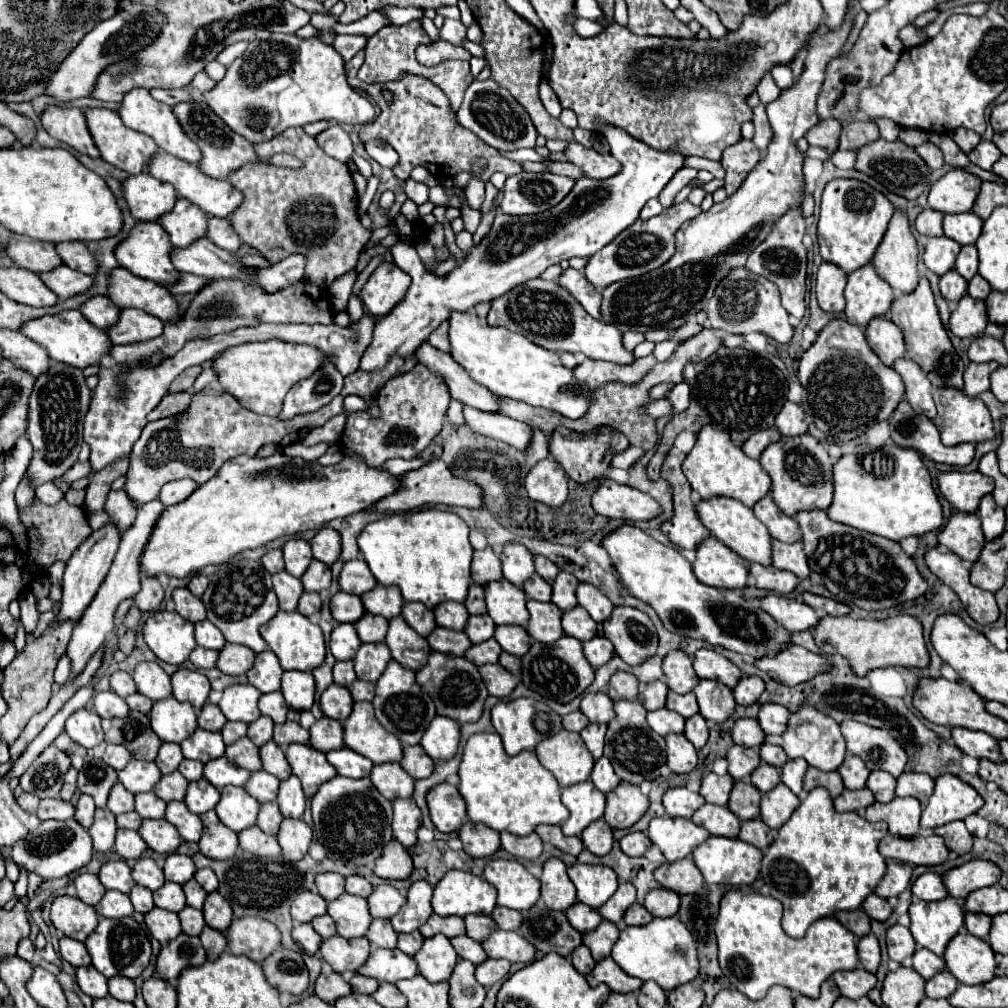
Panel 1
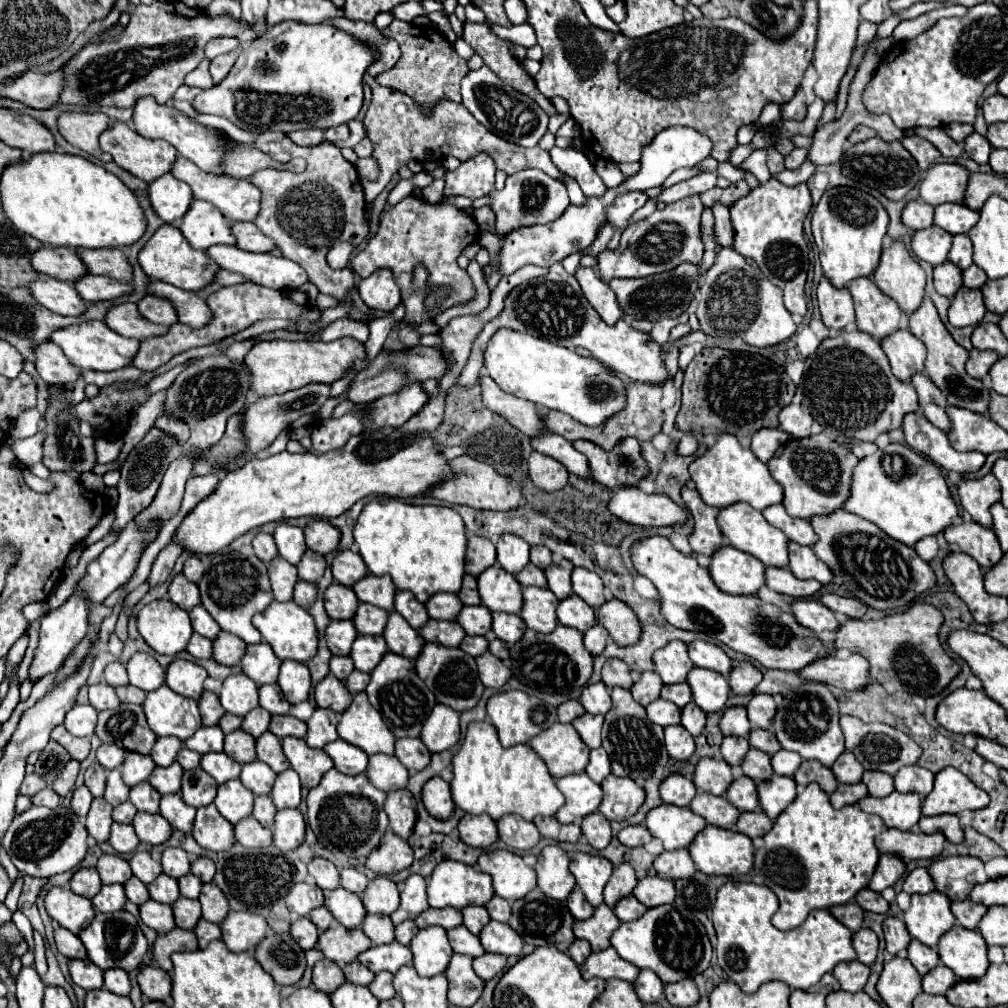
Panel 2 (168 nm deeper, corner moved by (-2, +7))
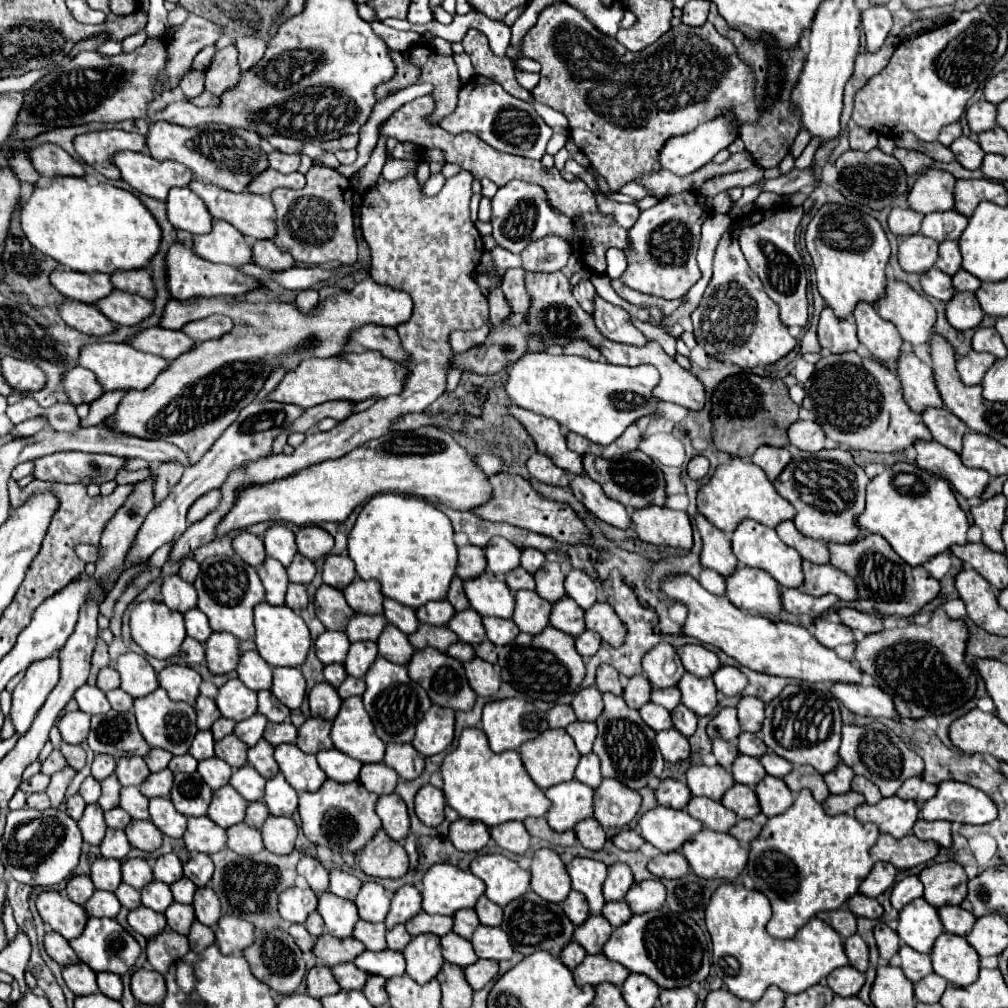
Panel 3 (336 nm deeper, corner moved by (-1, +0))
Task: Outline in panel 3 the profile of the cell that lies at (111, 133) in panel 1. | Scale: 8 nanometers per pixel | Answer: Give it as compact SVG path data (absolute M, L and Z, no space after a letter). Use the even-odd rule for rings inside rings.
M119 152L115 158L113 158L115 166L121 170L121 178L137 192L145 194L145 196L151 196L155 200L161 200L165 202L167 200L167 192L171 188L187 188L191 180L195 180L195 174L179 164L179 162L157 162L155 158L151 158L149 154L135 154L135 152Z

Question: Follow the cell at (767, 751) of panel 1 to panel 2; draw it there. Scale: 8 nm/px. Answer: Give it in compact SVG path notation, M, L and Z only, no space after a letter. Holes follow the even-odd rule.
M752 729L748 735L748 741L754 749L760 749L768 755L780 751L780 743L776 741L776 735L772 731L766 731L766 729Z

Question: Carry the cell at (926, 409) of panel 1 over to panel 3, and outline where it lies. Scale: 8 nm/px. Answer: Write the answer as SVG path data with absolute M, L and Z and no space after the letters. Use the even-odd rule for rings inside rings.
M929 408L923 412L923 422L931 430L933 440L947 446L953 452L961 452L963 448L963 436L969 432L969 428L949 410L937 410Z

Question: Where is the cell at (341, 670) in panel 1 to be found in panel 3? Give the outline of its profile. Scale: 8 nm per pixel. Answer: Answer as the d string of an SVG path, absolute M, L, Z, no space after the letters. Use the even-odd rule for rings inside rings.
M329 664L329 666L323 668L323 674L325 674L325 680L327 680L329 684L333 684L335 688L347 678L347 672L345 672L343 664Z

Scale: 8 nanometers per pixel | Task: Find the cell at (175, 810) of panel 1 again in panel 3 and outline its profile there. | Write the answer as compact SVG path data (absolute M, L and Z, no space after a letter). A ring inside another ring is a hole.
M151 798L149 800L151 822L171 838L183 838L187 828L187 818L181 812L175 812L175 806L169 798Z

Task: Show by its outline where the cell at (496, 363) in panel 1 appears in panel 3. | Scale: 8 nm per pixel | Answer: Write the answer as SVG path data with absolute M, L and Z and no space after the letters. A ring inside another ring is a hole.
M527 352L519 362L507 368L507 374L509 380L505 390L519 408L553 418L565 430L601 446L617 440L629 424L657 414L659 398L653 396L653 388L659 384L659 372L649 364L629 368L579 356Z

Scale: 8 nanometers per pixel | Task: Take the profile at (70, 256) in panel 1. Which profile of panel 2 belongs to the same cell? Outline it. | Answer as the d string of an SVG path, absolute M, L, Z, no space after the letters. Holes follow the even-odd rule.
M76 249L76 253L80 253L80 259L84 259L92 275L106 275L118 281L132 279L132 267L122 249Z

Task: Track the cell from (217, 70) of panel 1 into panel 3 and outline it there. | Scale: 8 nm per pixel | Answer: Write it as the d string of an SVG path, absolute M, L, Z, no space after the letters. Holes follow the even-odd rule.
M227 46L217 50L209 68L205 70L205 90L221 96L227 90L233 90L239 82L239 64L237 64L237 48Z

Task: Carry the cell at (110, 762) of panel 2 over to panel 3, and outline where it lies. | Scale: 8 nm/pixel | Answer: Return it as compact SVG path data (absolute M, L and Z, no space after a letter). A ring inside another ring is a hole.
M97 754L95 760L93 760L93 764L91 764L91 776L101 782L101 780L105 780L107 776L113 774L115 766L117 766L115 758L111 758L111 756L107 756L107 754Z

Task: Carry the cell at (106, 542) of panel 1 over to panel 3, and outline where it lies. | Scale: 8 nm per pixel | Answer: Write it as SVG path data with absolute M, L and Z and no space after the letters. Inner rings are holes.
M57 654L35 662L31 668L27 668L25 678L17 684L13 690L13 706L9 712L9 718L13 722L13 728L19 736L31 728L39 708L47 700L51 688L59 682L59 660Z

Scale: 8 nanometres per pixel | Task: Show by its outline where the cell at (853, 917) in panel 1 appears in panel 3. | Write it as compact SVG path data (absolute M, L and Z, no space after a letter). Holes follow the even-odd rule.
M839 908L839 910L831 910L831 912L821 912L819 918L823 918L829 926L833 926L833 930L847 938L853 936L857 932L857 920L855 916L847 910L847 908Z

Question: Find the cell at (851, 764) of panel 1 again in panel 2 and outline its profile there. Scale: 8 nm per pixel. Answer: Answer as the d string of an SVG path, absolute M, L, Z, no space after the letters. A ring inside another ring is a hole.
M844 751L832 765L832 771L838 779L838 783L860 783L860 777L864 773L864 767L852 757L852 753Z

